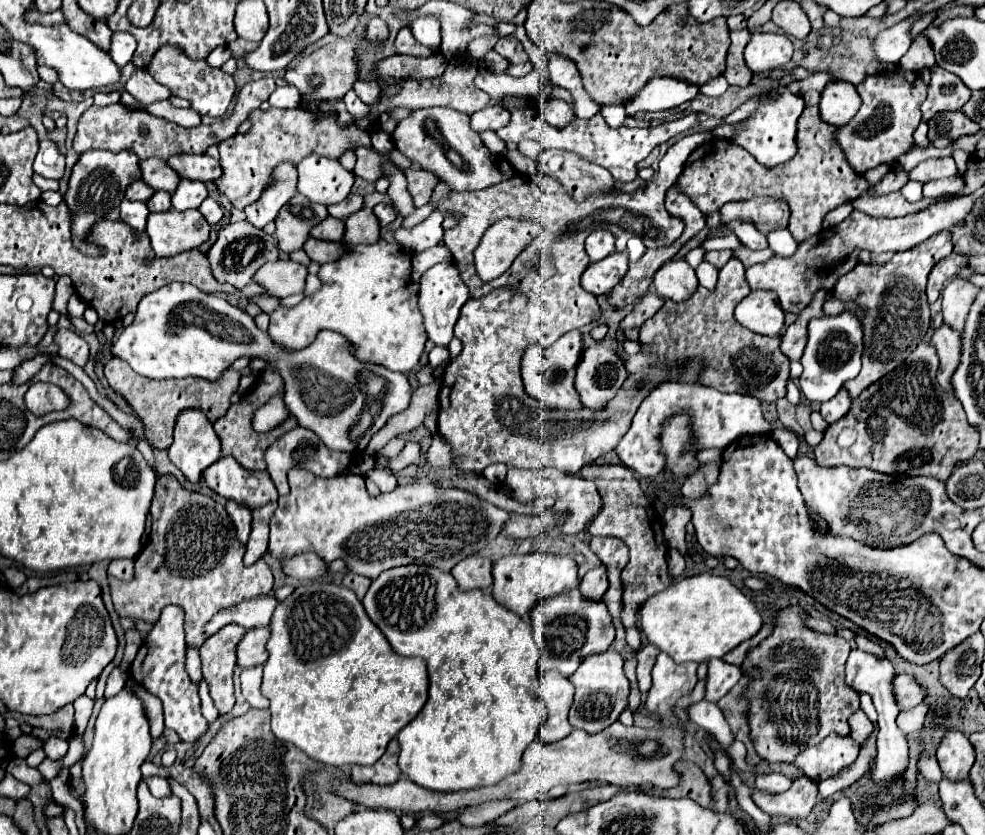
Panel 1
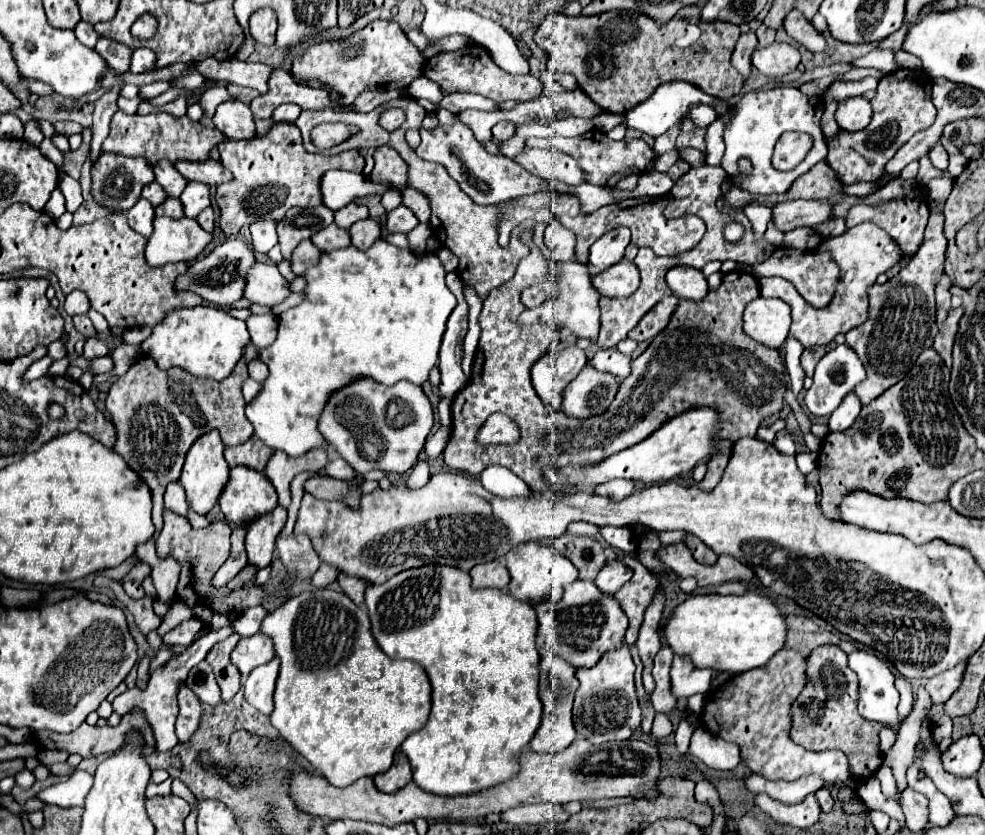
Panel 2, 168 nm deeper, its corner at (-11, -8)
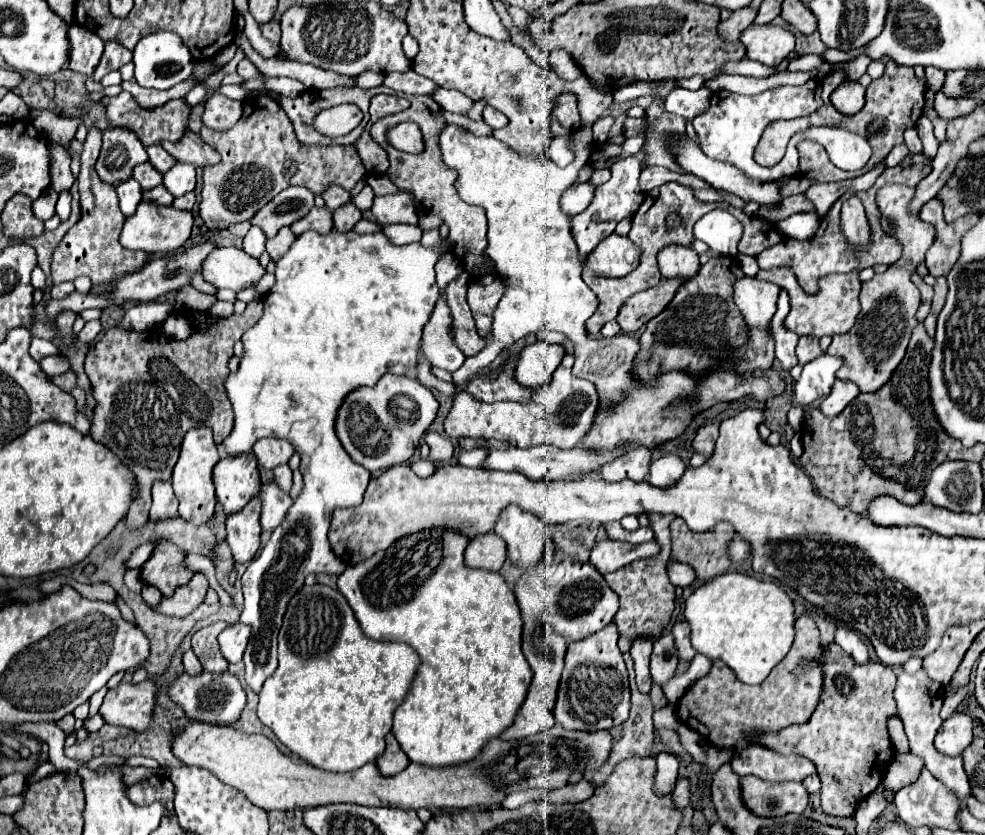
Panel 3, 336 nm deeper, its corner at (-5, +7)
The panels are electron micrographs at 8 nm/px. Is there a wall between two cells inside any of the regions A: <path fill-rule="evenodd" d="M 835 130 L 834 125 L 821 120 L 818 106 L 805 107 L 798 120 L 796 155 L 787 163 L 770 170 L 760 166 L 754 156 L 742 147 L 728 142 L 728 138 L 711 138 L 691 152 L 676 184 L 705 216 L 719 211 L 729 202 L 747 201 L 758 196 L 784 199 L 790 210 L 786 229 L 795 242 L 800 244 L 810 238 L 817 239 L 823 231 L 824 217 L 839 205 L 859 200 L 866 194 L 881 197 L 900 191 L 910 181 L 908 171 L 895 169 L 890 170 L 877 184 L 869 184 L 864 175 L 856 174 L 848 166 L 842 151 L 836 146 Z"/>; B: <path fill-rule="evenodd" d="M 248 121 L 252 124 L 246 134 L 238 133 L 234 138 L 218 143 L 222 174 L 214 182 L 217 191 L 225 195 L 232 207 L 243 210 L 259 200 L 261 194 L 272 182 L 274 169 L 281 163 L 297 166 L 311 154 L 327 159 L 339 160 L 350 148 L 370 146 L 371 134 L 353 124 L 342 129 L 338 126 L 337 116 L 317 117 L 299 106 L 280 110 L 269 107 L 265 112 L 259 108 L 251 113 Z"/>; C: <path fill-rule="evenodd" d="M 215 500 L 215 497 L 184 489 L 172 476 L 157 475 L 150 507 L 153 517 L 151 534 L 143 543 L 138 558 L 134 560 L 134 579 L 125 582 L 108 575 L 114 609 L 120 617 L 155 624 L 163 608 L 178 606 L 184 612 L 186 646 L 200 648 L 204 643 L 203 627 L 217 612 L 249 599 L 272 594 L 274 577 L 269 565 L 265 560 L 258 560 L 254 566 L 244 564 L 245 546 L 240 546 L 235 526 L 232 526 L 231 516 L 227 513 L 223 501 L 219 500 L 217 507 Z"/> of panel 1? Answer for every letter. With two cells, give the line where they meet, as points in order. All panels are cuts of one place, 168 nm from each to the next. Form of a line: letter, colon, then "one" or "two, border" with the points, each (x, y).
A: one
B: one
C: one

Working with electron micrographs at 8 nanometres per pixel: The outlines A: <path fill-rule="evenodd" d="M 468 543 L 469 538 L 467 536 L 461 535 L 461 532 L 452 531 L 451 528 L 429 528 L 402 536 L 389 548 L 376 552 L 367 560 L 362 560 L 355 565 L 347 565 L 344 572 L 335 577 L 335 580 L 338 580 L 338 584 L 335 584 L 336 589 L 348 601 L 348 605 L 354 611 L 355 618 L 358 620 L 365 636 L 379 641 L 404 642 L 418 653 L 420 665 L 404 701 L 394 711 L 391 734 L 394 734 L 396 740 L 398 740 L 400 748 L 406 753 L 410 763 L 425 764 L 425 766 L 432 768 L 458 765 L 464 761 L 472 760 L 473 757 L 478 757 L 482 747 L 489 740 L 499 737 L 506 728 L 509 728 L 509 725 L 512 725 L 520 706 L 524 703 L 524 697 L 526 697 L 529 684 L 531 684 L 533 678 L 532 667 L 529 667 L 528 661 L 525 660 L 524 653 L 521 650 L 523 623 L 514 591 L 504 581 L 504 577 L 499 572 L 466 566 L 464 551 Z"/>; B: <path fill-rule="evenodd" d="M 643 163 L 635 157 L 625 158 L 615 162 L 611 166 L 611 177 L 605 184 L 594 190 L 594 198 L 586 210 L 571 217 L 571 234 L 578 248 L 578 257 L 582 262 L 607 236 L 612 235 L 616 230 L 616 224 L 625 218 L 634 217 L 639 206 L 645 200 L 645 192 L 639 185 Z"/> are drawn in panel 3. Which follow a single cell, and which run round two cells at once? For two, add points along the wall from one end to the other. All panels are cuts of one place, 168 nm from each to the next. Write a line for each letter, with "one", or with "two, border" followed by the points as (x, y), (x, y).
A: one
B: one

